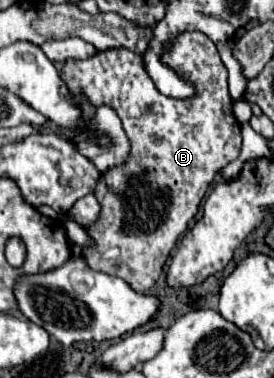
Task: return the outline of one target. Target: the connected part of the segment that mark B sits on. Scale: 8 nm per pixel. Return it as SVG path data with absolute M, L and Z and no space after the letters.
M184 32L184 34L178 34L178 36L172 40L172 46L170 46L170 48L170 51L162 54L161 61L163 64L172 68L182 80L194 84L194 90L196 90L196 92L194 92L194 96L190 96L190 98L180 100L180 98L170 98L170 96L160 94L158 88L152 84L152 78L146 74L146 70L142 70L142 58L140 58L140 54L136 54L136 52L132 52L132 50L126 50L126 48L114 48L114 50L96 52L92 58L86 58L86 60L66 60L64 66L62 66L62 70L60 70L60 78L62 78L62 82L66 84L70 96L86 96L92 106L110 106L110 108L114 108L116 114L118 114L118 118L122 120L122 128L126 130L126 136L128 136L128 142L130 142L130 156L128 156L128 160L126 160L124 164L106 170L106 172L100 176L100 180L96 182L94 196L96 196L96 200L100 202L100 216L98 216L96 222L92 222L92 224L86 226L86 232L88 232L88 236L94 240L94 246L82 246L82 258L86 260L86 264L88 264L92 270L100 270L100 272L108 272L108 274L112 274L112 276L118 276L118 278L122 278L132 290L136 290L136 292L146 292L146 290L150 290L150 288L156 284L156 280L158 280L158 276L160 276L160 272L162 272L162 264L164 264L166 258L170 256L170 250L174 248L178 236L188 230L188 222L194 218L194 214L196 214L196 210L198 210L198 204L200 204L200 200L204 198L204 194L206 194L210 182L214 180L216 172L222 170L222 168L224 168L228 162L232 162L234 158L238 158L238 150L240 150L240 146L242 146L240 124L238 124L238 120L236 120L234 114L232 114L232 104L234 104L234 102L232 102L232 98L230 98L230 94L228 94L226 66L224 66L224 62L220 60L220 54L218 54L214 42L212 42L206 34L202 34L202 32Z

